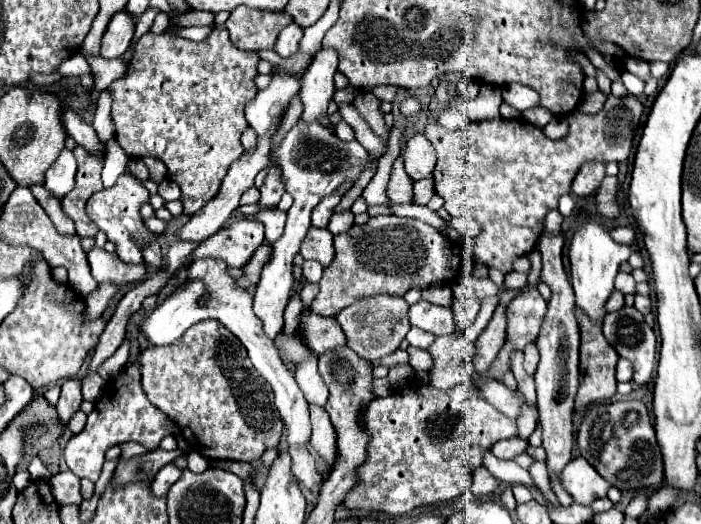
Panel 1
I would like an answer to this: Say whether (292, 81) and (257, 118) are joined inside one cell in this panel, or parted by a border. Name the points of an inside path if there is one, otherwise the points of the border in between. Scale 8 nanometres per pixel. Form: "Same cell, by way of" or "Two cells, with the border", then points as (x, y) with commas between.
Same cell, by way of (261, 112)

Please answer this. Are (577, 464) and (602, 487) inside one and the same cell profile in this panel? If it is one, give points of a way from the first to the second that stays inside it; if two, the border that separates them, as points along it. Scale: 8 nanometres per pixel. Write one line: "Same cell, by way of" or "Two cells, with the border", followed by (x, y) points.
Same cell, by way of (586, 481)

